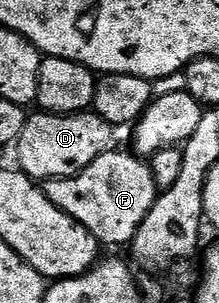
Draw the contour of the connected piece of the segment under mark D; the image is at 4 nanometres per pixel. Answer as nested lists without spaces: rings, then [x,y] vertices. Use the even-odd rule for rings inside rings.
[[[35,112],[25,124],[25,132],[21,132],[17,143],[19,150],[18,169],[36,180],[48,178],[71,178],[80,174],[97,156],[112,149],[111,134],[113,127],[94,112],[81,114],[48,114]]]

